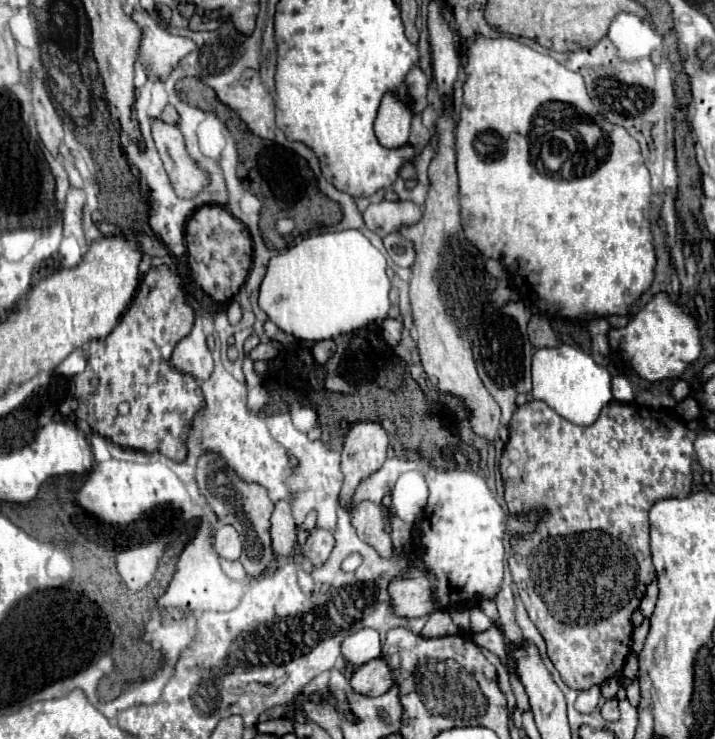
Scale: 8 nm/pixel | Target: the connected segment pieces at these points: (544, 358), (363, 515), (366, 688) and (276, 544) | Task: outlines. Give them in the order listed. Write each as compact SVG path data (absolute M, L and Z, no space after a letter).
M568 343L536 349L532 359L532 381L532 397L548 403L558 415L576 425L592 425L598 419L600 411L614 401L610 385L612 375L606 365L598 365L588 353Z
M362 501L352 507L350 517L352 517L352 527L356 529L362 541L372 545L382 557L392 555L392 541L390 535L384 531L384 517L380 505L372 501Z
M378 657L378 659L364 663L360 669L356 669L356 673L350 679L350 685L360 695L378 697L378 695L384 695L386 691L390 691L392 685L396 683L392 673L394 673L394 669L386 663L386 659Z
M276 503L270 521L274 555L278 555L278 557L290 555L294 551L294 543L296 543L296 523L294 523L290 505Z

